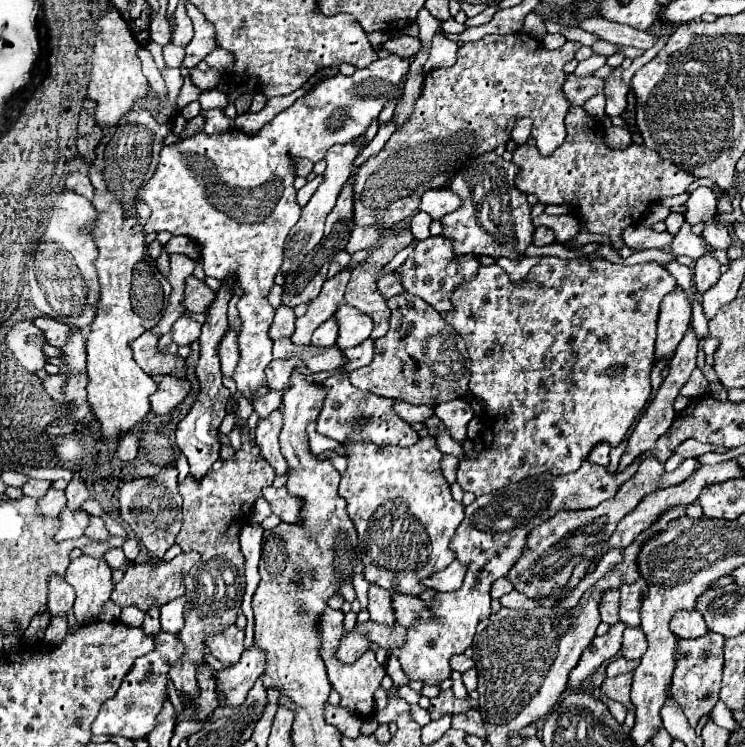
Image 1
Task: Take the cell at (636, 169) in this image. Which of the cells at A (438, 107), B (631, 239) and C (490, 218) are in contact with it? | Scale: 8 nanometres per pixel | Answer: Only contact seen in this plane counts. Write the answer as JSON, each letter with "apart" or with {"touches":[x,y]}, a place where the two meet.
{"A":{"touches":[564,139]},"B":{"touches":[624,230]},"C":{"touches":[514,179]}}

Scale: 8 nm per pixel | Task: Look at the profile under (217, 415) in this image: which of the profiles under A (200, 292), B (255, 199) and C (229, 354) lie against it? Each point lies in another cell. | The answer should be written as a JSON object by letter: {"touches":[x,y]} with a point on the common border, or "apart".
{"A":{"touches":[212,303]},"B":{"touches":[229,277]},"C":{"touches":[218,352]}}

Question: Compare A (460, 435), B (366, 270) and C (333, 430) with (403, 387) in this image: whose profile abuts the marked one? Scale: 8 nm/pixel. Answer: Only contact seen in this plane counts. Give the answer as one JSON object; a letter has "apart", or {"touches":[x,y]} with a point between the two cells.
{"A":{"touches":[449,400]},"B":{"touches":[389,320]},"C":{"touches":[368,390]}}

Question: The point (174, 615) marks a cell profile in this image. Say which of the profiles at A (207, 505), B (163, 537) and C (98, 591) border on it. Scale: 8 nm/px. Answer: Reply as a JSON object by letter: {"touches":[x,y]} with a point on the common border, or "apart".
{"A":{"touches":[182,614]},"B":"apart","C":"apart"}

